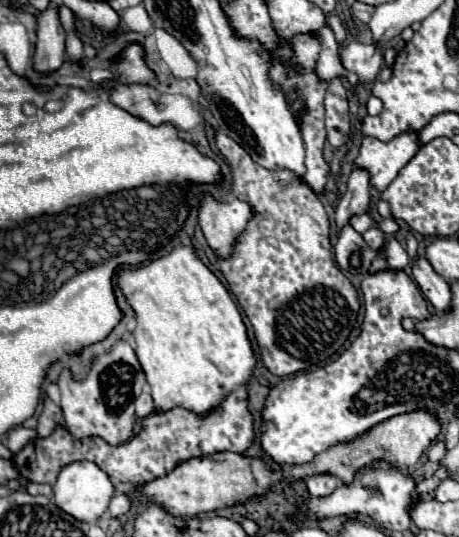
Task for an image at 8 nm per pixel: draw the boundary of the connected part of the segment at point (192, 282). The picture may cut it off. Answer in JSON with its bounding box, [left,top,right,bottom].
[118,245,256,415]

